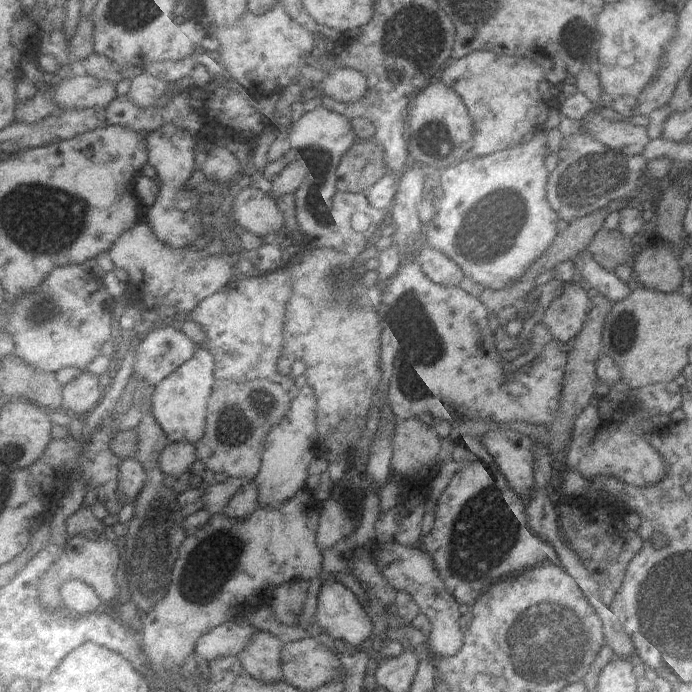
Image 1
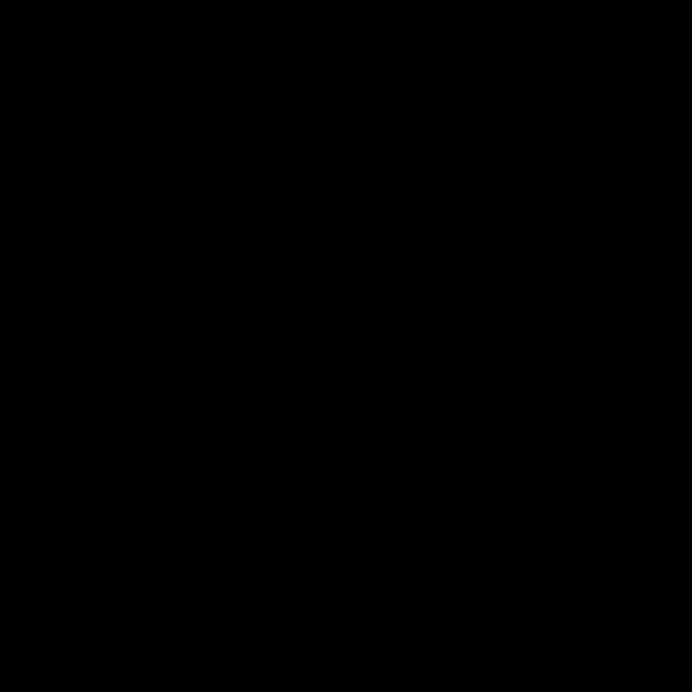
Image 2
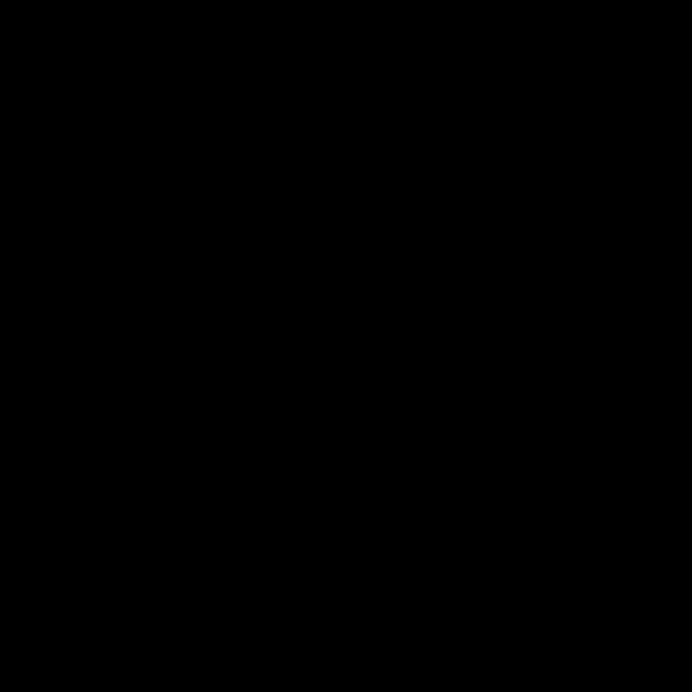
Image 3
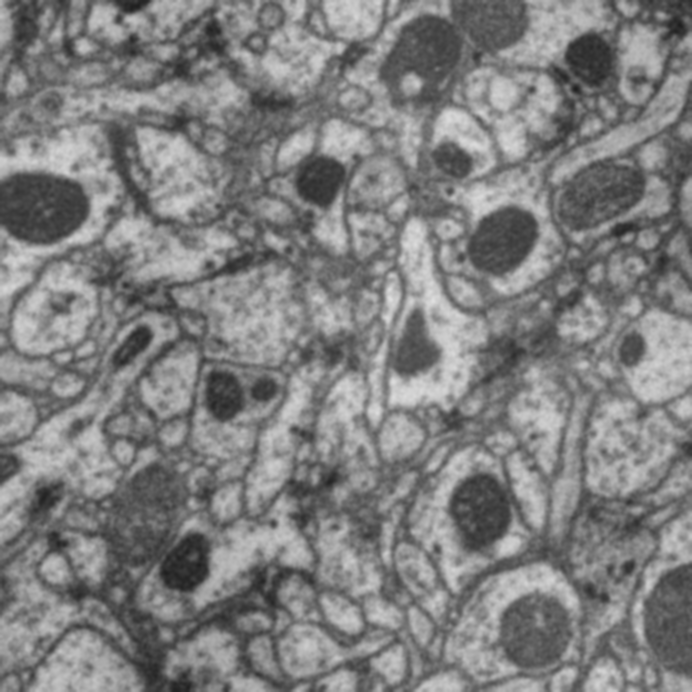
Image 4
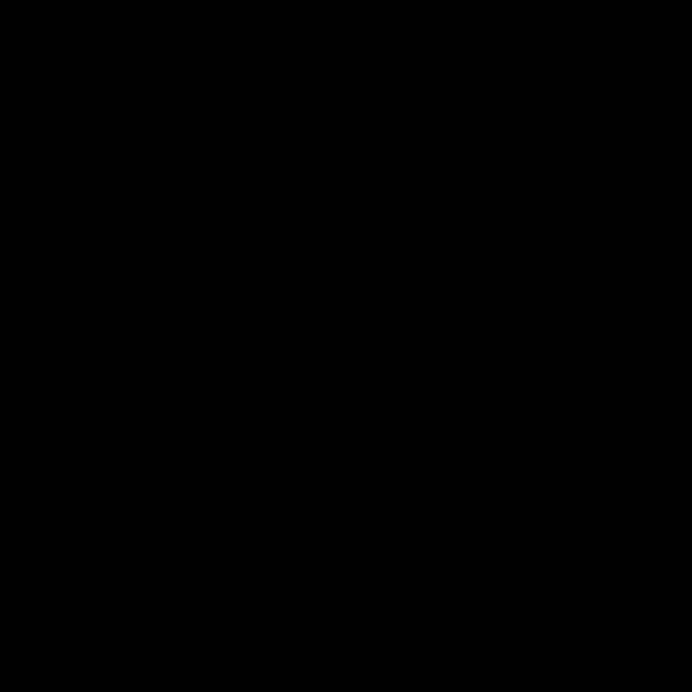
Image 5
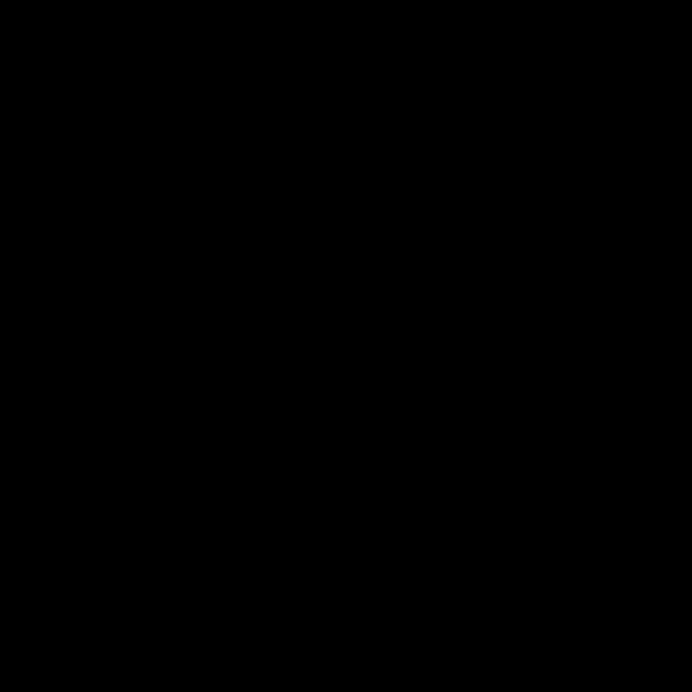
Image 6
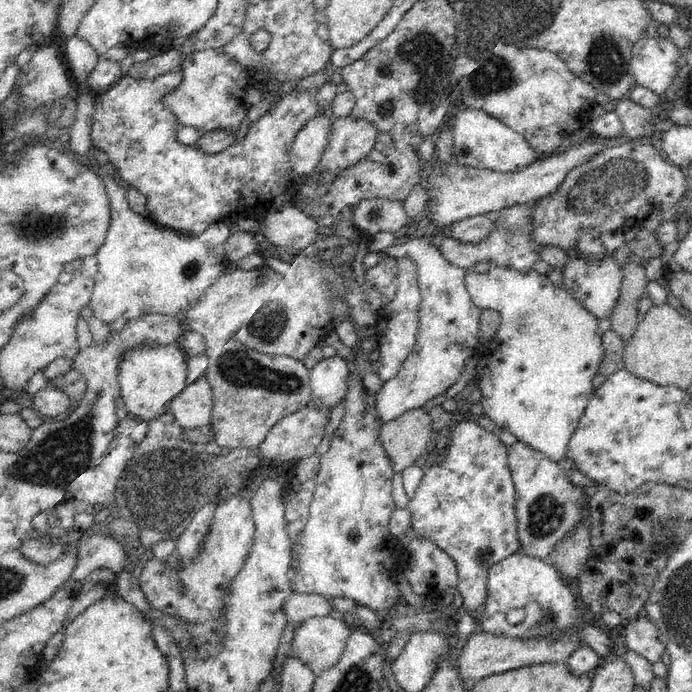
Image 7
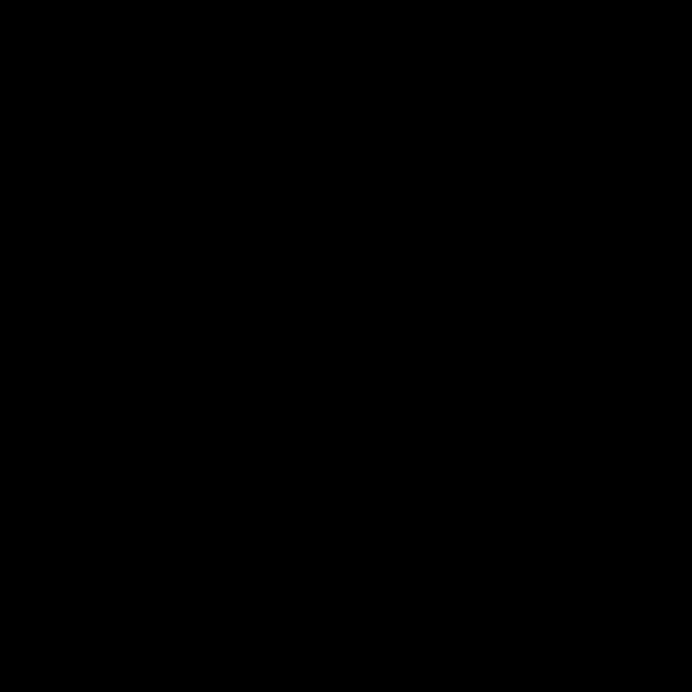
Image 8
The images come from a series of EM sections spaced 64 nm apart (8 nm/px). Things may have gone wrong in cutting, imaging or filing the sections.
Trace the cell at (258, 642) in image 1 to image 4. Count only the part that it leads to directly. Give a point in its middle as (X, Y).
(261, 650)

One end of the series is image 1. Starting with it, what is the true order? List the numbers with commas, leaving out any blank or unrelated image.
1, 4, 7

